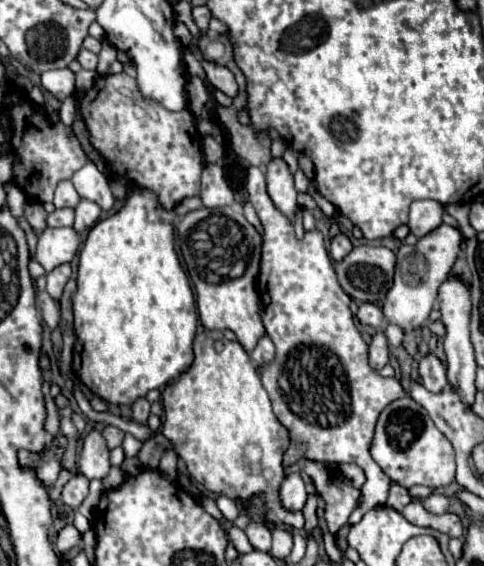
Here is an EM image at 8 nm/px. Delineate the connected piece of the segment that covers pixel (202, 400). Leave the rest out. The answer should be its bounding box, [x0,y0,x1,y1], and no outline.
[161,331,305,529]

